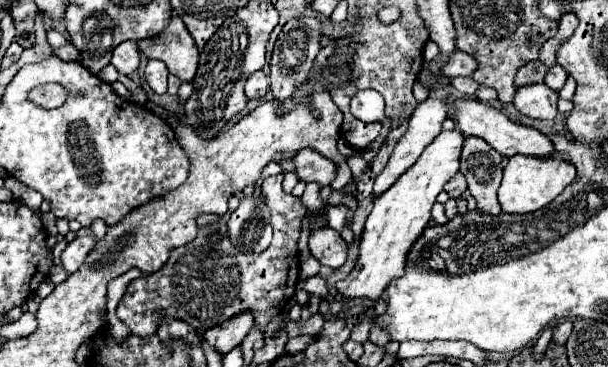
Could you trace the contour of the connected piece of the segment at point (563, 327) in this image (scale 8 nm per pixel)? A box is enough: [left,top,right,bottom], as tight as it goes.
[553,321,573,343]

